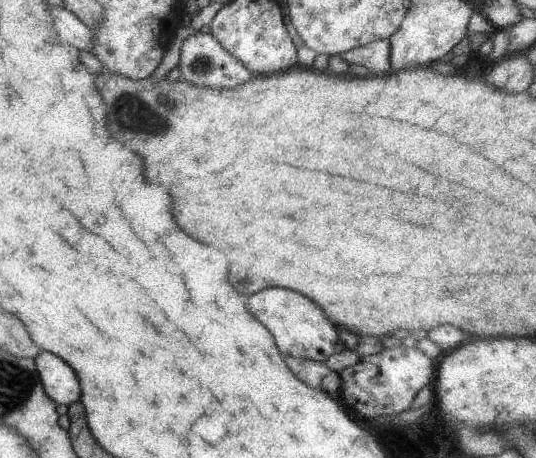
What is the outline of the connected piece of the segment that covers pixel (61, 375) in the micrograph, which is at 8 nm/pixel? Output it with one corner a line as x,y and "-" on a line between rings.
41,351
35,359
35,366
46,395
54,403
70,406
80,400
80,386
68,364
64,364
53,353

